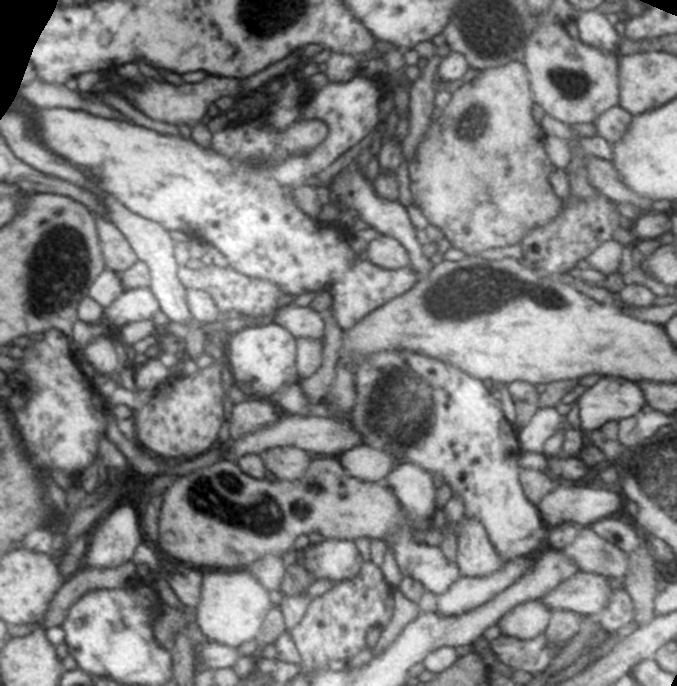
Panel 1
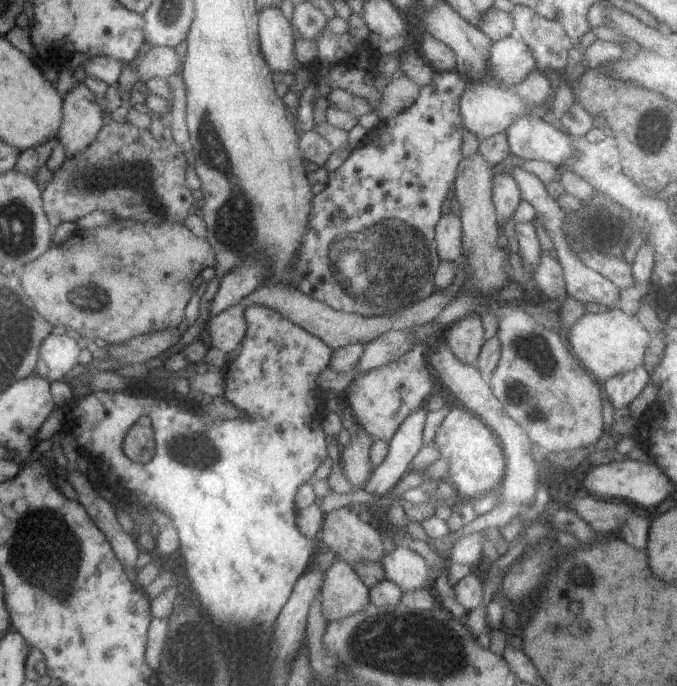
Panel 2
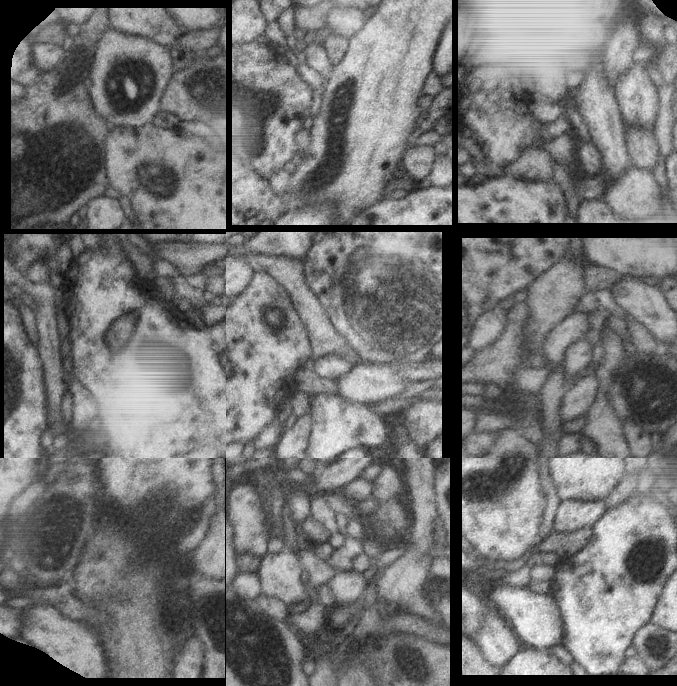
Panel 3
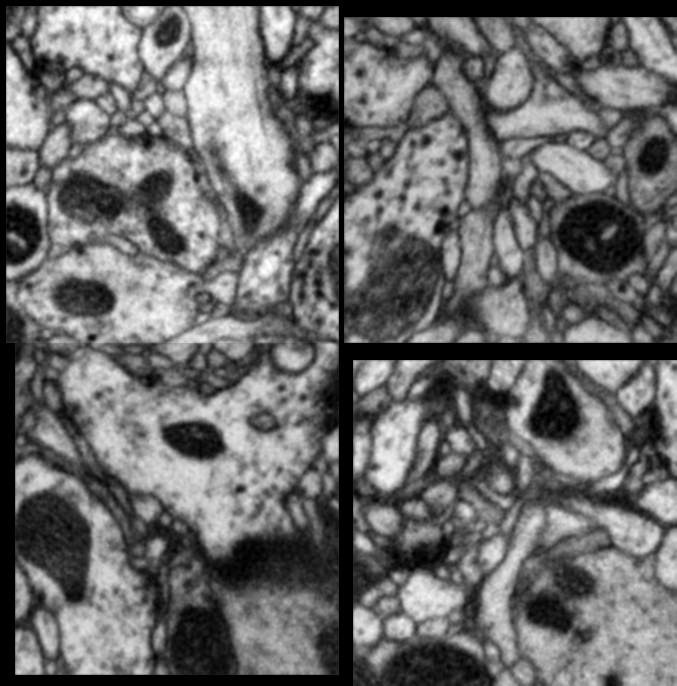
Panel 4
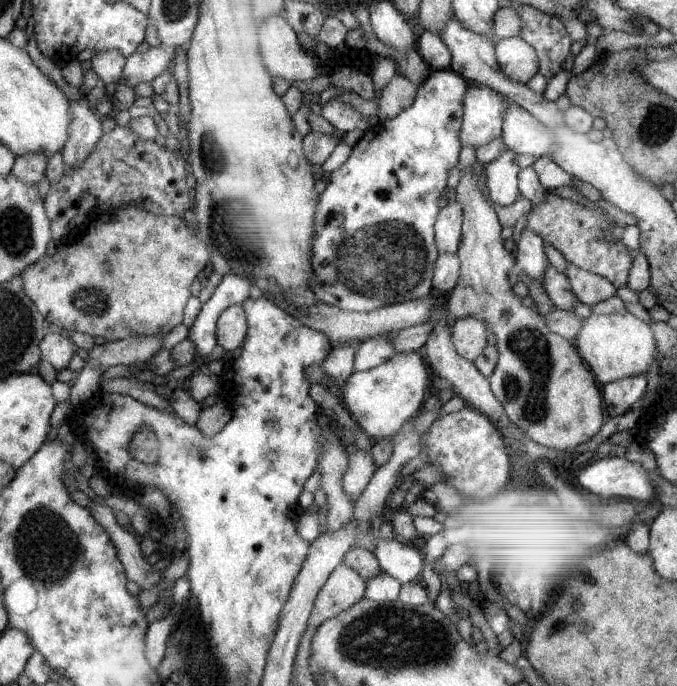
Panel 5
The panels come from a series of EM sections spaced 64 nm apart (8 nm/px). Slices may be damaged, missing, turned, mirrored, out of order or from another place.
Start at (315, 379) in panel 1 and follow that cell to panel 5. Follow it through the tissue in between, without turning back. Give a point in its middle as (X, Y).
(413, 339)

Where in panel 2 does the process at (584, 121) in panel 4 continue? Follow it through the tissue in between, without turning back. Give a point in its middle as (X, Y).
(487, 112)

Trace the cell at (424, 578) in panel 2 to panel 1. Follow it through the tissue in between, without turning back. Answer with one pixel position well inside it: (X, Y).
(139, 304)

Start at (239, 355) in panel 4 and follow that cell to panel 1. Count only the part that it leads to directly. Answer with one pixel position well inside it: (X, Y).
(385, 253)

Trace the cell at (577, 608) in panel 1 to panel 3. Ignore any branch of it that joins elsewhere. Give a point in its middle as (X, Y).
(638, 99)

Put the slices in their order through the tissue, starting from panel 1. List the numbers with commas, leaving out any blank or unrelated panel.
1, 5, 2, 3, 4

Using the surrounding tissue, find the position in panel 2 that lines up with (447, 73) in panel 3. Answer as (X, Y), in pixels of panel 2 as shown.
(283, 59)

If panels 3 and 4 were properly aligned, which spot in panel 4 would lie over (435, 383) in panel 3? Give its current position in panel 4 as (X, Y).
(457, 318)

